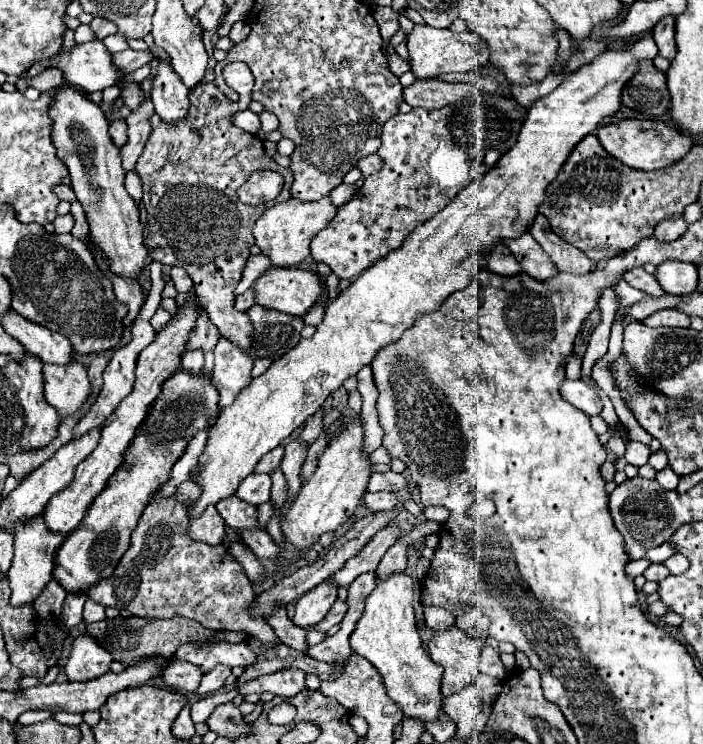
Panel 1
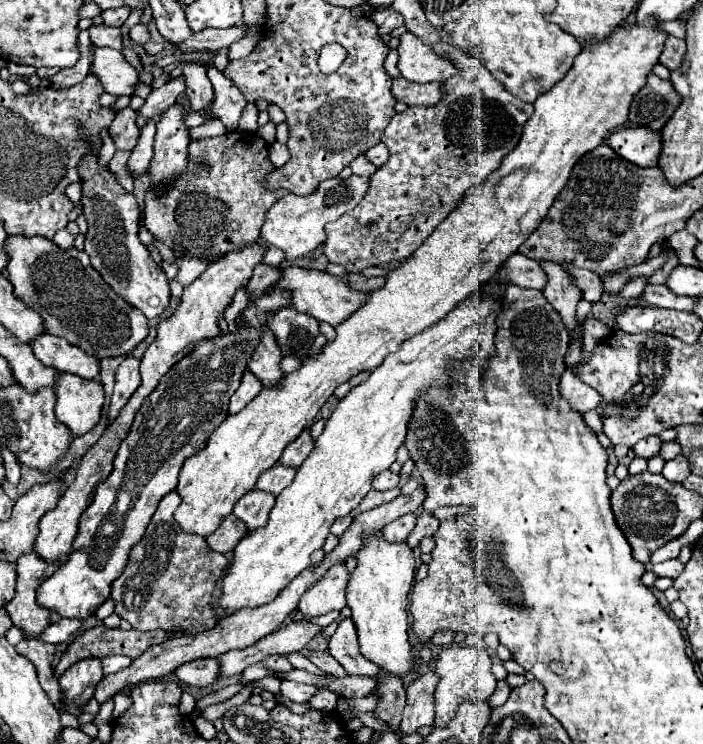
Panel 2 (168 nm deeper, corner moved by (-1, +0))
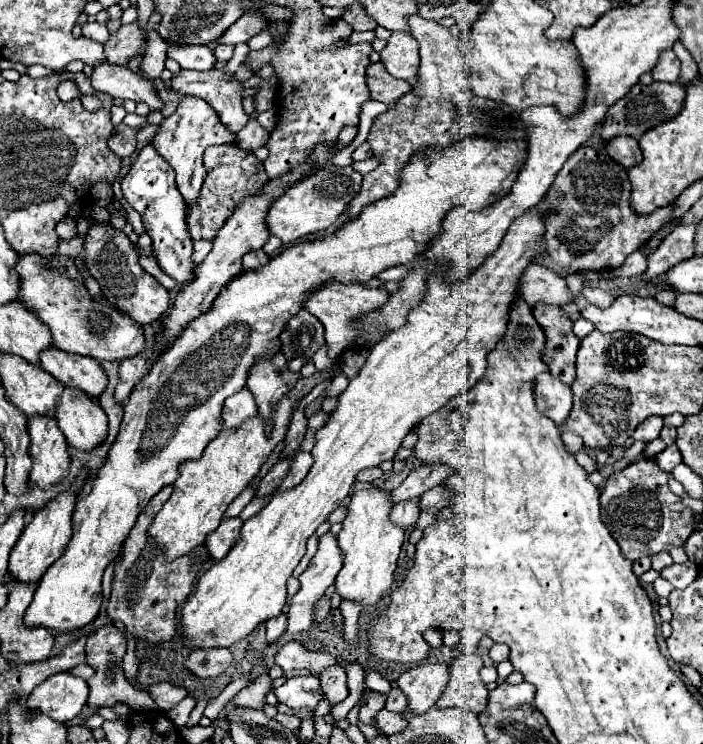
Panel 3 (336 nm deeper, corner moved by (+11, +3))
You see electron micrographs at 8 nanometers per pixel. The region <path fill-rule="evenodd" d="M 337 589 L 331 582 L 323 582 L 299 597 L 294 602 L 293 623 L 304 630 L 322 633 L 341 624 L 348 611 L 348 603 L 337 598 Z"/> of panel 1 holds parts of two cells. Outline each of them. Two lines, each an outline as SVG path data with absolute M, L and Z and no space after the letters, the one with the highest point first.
M323 582L299 597L294 602L293 623L304 630L314 630L315 626L323 621L332 605L337 601L337 589L338 587L331 582Z
M337 599L337 601L332 605L329 613L327 613L327 616L323 618L323 621L319 622L319 624L315 626L314 630L326 633L326 631L329 631L329 629L334 625L338 625L338 623L341 624L341 621L345 618L347 611L347 600L342 601L341 599Z

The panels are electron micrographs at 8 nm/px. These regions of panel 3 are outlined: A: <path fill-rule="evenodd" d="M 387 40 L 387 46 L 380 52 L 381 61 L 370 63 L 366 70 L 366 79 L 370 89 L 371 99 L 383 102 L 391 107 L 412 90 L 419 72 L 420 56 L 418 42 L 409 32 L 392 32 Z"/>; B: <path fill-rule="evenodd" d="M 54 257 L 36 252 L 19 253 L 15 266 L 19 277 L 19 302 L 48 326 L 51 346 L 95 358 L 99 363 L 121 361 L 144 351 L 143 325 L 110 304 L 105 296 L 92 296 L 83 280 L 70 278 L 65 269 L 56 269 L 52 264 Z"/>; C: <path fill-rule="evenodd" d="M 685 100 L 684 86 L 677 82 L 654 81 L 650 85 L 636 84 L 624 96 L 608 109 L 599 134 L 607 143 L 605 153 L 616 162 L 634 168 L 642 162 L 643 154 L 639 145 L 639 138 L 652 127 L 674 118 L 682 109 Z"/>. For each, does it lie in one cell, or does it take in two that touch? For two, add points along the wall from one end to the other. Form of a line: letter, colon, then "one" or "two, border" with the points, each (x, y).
A: two, border (381, 60), (381, 64), (391, 75), (405, 79), (412, 85)
B: one
C: two, border (638, 139), (635, 136), (621, 134), (614, 135), (606, 141)

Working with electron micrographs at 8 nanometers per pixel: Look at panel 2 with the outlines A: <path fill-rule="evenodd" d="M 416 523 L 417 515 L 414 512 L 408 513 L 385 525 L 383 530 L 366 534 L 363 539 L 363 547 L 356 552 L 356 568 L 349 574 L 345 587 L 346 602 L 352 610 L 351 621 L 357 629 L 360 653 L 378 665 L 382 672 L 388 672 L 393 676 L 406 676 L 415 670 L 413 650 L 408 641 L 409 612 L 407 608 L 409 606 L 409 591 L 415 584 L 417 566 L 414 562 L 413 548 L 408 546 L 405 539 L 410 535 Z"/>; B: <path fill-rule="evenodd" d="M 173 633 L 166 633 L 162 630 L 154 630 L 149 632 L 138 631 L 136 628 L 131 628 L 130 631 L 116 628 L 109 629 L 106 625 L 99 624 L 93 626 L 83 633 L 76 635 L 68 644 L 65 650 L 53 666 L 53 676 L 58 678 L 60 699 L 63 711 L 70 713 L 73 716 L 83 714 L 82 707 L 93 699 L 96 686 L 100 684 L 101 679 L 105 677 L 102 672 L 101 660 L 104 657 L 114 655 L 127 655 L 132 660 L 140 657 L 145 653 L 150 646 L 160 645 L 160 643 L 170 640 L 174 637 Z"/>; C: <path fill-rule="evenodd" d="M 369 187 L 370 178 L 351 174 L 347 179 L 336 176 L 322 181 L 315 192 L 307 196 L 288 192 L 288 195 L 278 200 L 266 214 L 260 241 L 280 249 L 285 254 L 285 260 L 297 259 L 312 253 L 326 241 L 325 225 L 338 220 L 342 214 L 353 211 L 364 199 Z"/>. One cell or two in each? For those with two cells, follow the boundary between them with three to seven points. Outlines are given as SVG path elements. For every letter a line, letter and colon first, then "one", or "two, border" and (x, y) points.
A: two, border (382, 530), (381, 533), (388, 540), (404, 540)
B: two, border (101, 659), (90, 657), (75, 662), (58, 678)
C: one

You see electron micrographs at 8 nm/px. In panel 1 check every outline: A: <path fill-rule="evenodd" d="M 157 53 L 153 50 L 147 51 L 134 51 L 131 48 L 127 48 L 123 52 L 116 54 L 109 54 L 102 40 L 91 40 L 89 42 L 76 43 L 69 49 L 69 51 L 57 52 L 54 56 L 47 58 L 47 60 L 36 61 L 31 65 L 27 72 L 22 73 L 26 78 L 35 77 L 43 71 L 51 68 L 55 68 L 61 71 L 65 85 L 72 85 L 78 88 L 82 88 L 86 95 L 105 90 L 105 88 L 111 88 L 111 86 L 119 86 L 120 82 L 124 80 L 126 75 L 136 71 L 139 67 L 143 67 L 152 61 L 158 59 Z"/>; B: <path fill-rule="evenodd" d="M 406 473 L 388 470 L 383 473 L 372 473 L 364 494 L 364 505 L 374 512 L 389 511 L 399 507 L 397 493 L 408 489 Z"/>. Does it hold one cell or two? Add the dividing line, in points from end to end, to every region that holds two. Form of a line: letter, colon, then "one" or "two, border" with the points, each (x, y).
A: two, border (112, 56), (113, 67), (125, 76)
B: two, border (366, 492), (389, 490), (396, 494)

